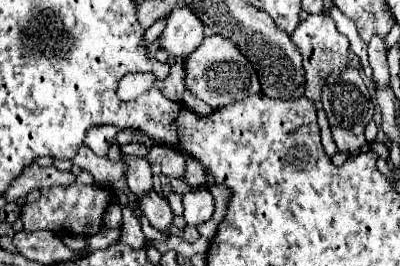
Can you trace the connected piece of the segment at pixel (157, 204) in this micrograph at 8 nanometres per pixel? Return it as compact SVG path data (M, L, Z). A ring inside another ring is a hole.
M148 191L148 195L142 197L142 203L140 203L146 219L150 221L152 227L156 227L158 231L164 231L170 223L172 223L172 211L170 211L170 205L164 197L160 197L156 191Z

